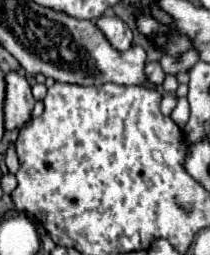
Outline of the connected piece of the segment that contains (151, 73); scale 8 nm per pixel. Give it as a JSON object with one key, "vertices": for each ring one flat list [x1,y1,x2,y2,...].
{"vertices":[[157,61,145,65,145,79,147,79,149,83,153,83,153,85,161,85,161,83,163,83,165,73,163,73,163,69,159,67]]}

